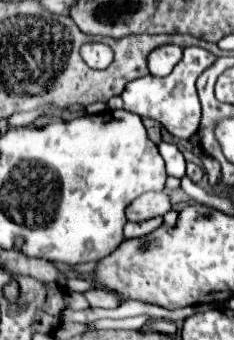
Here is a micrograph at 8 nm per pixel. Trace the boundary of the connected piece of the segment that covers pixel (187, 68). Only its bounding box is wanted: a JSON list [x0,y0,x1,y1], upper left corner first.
[122,46,216,138]

